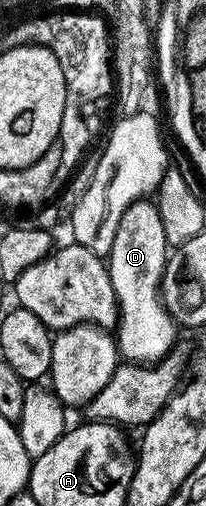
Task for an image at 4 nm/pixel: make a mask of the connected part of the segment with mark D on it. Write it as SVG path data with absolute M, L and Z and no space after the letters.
M148 198L133 202L120 218L107 261L118 302L116 341L119 355L125 361L153 364L165 358L175 347L178 326L161 298L163 272L169 255L170 248L157 203Z

